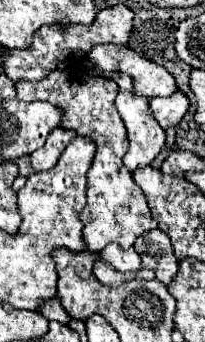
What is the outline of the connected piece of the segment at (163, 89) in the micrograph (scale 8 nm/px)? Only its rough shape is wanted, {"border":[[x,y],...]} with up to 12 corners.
{"border":[[95,46],[93,74],[129,74],[143,96],[171,96],[175,78],[129,46]]}

